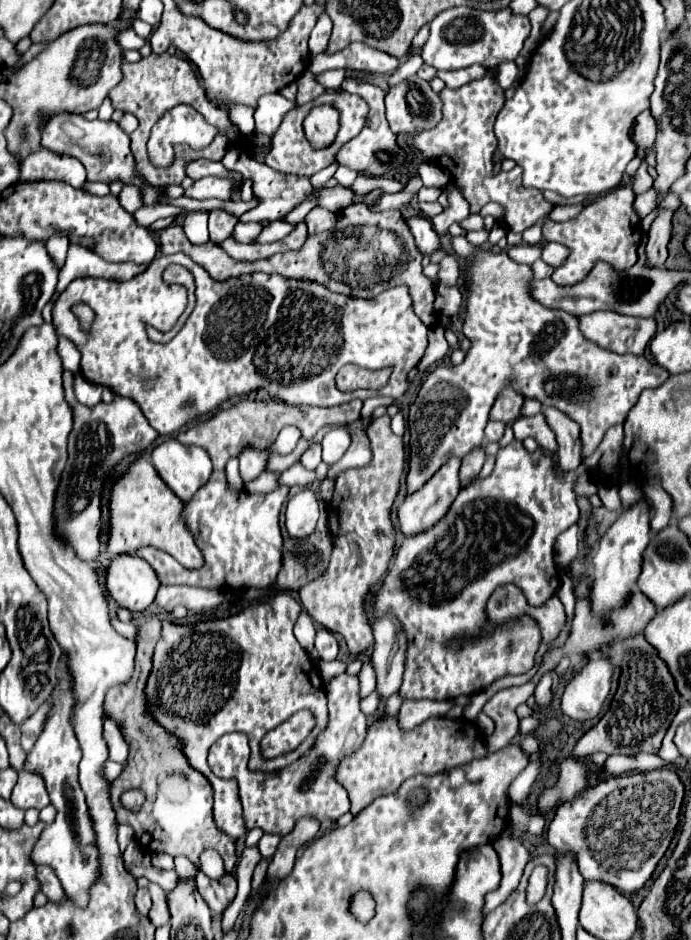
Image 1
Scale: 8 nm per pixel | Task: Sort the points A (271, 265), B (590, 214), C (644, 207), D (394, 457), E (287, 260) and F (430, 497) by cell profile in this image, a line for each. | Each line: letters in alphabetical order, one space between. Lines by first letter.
A E
B
C
D
F

